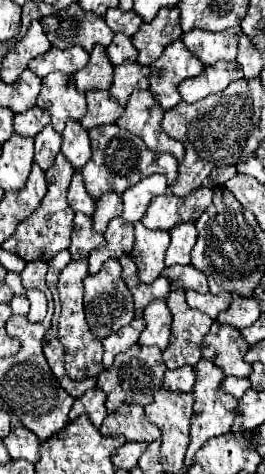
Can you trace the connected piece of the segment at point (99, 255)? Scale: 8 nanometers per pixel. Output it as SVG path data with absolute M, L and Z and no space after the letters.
M113 218L107 226L105 240L107 240L107 244L101 248L95 248L91 252L91 256L87 258L91 274L97 274L105 260L131 254L131 250L133 250L133 224L129 224L123 218Z

